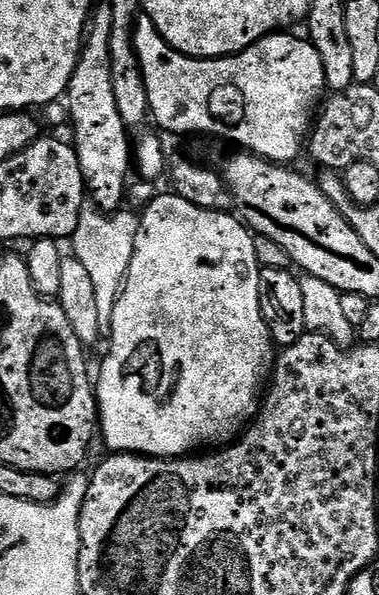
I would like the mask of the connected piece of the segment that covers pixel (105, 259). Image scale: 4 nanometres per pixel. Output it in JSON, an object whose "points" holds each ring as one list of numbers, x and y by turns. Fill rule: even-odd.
{"points":[[94,207,84,208,79,220,79,226,73,238,73,244,75,244,75,249,73,249,74,257,84,264,85,268,89,271,89,275,93,275,93,287,97,287,97,315,104,327,111,324,113,307,117,303,123,287,123,281,127,278,129,263,133,259,135,236,139,234,139,217,136,214,133,215,127,212,105,213,103,210]]}

